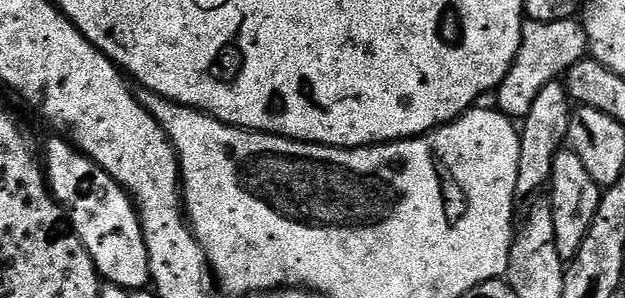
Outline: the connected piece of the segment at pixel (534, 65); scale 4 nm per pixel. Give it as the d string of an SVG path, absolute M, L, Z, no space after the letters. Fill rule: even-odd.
M576 18L554 20L553 22L524 23L524 36L520 41L520 52L510 72L495 95L495 105L500 113L513 120L522 120L530 112L534 104L534 96L546 88L546 84L557 81L567 75L568 69L589 57L588 37L584 31L583 21ZM500 94L500 95L499 95Z

